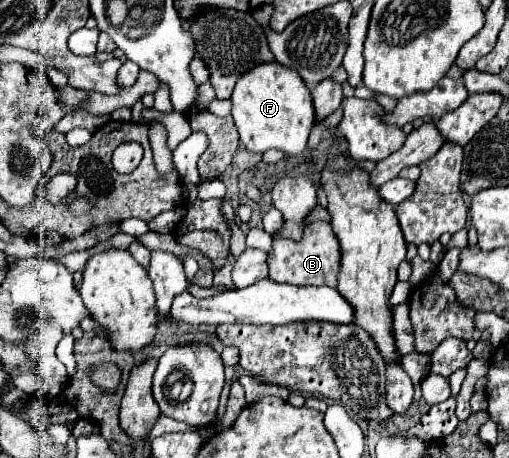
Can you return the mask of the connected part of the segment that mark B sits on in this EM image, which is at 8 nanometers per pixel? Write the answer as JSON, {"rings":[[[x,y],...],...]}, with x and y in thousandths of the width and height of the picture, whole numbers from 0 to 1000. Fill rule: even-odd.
{"rings":[[[640,483],[609,487],[597,500],[597,522],[589,531],[578,531],[570,522],[538,517],[538,552],[527,557],[530,609],[538,609],[546,618],[570,618],[570,622],[644,622],[644,627],[660,627],[664,579],[668,579],[664,526],[652,509],[648,487],[640,487]]]}

